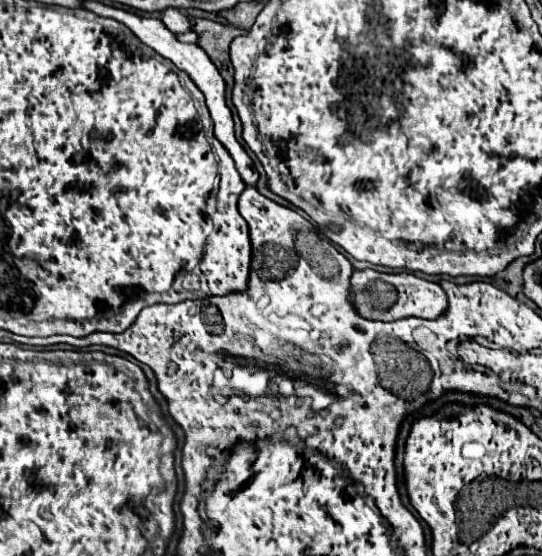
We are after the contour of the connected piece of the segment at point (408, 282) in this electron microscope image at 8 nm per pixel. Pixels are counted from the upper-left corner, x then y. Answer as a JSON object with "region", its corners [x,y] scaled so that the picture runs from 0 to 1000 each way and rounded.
{"region":[[[653,484],[646,495],[646,541],[672,574],[727,577],[742,570],[804,574],[823,556],[823,531],[812,513],[775,502],[760,491],[701,491],[690,484]]]}

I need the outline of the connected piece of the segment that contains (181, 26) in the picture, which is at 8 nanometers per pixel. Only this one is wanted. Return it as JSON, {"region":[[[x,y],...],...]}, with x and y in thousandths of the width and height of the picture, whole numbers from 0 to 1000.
{"region":[[[306,16],[295,34],[303,38],[303,45],[306,45],[314,56],[321,56],[321,59],[328,59],[328,63],[354,56],[354,38],[351,38],[351,31],[339,27],[339,23],[328,20],[328,16]]]}

